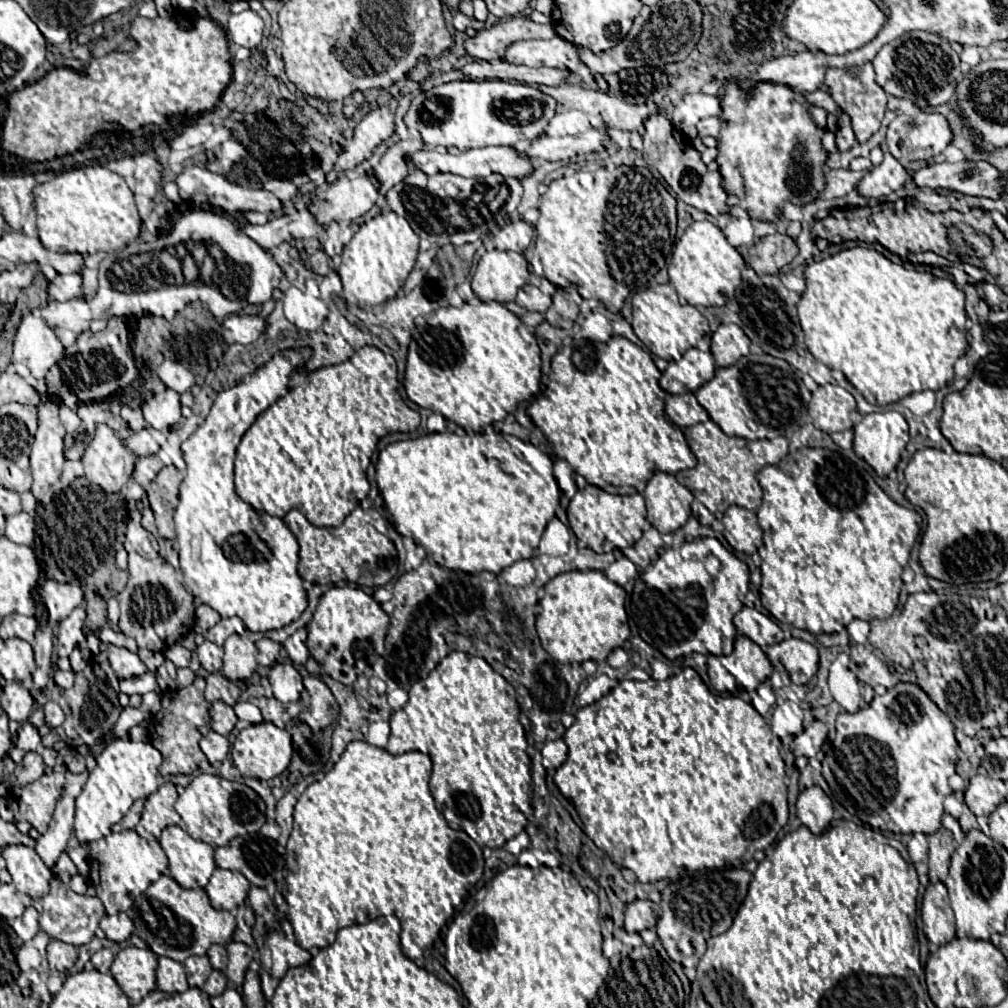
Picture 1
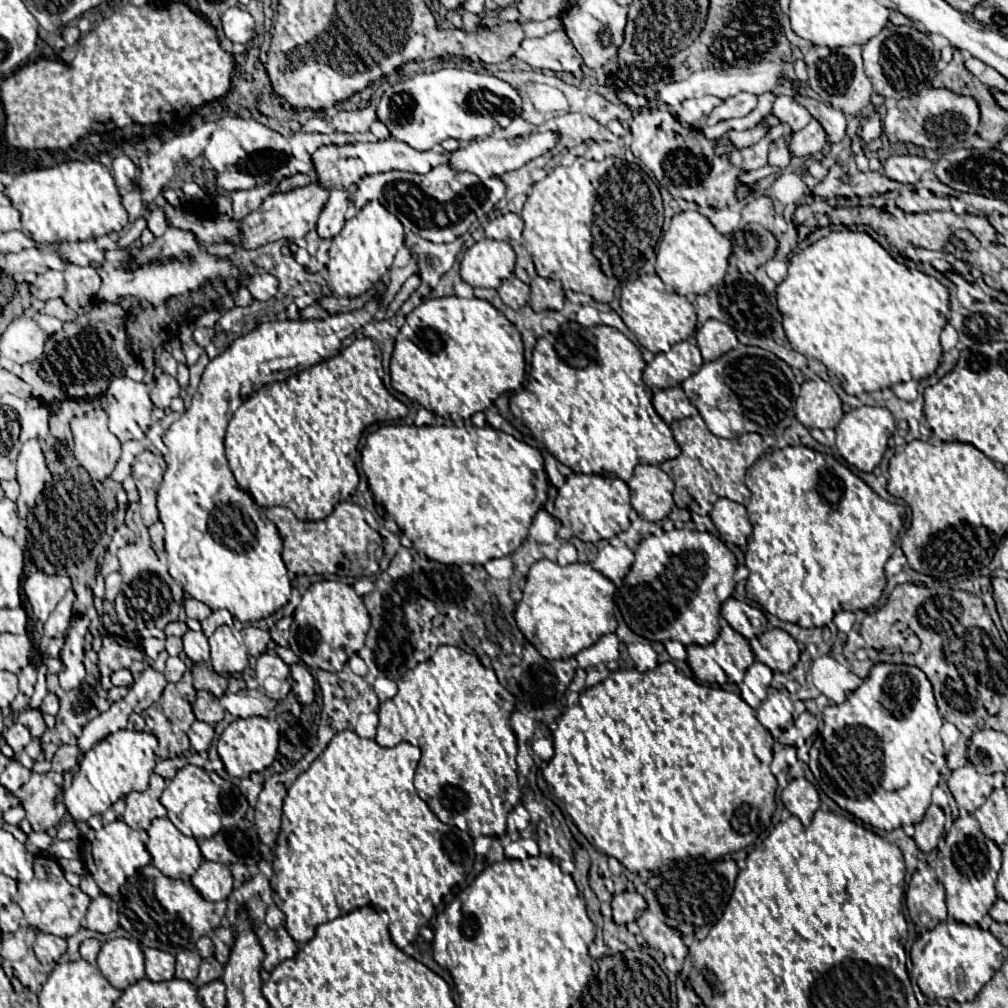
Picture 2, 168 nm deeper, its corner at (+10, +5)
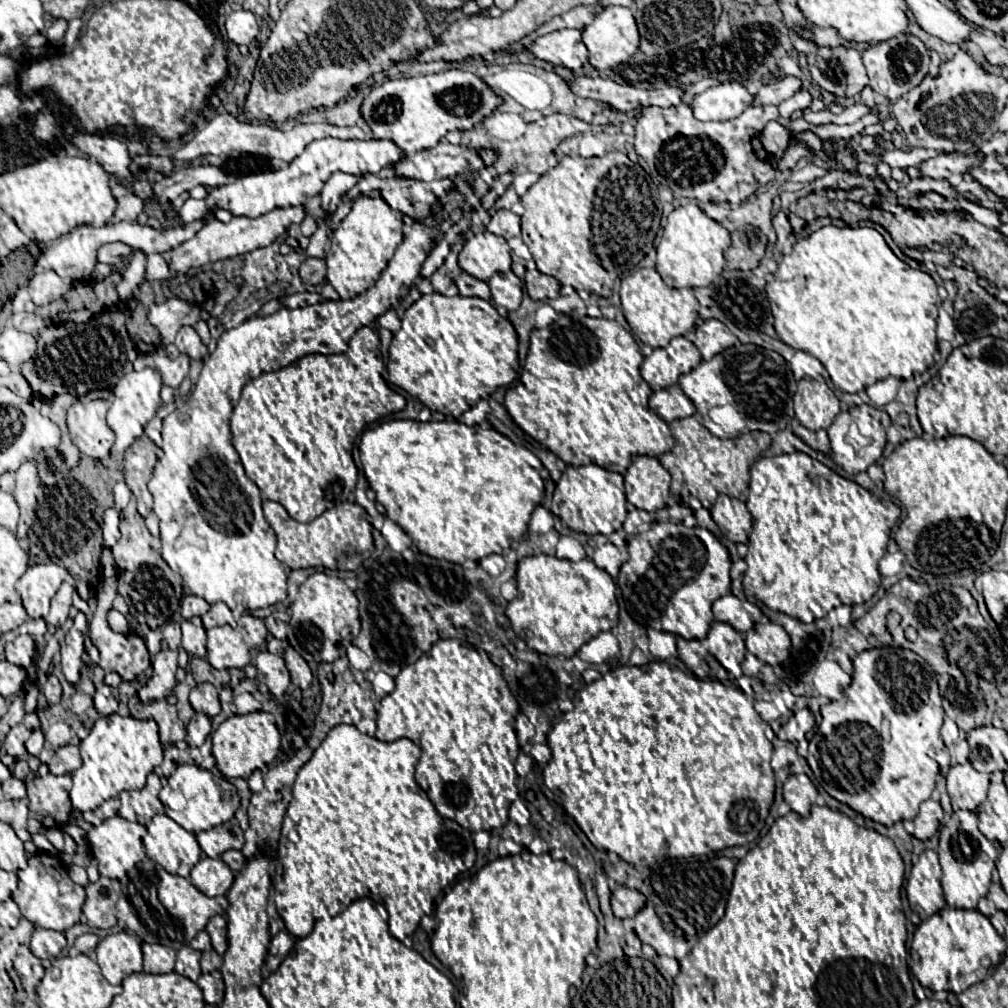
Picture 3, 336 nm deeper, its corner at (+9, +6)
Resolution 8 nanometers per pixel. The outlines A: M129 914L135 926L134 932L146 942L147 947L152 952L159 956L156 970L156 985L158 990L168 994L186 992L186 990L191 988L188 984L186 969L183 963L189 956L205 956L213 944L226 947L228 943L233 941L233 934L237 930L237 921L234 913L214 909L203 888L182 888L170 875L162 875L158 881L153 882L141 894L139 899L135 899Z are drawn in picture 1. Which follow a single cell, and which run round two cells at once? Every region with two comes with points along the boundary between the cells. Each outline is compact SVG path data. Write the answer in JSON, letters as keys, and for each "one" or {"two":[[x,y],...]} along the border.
{"A":{"two":[[159,957],[162,955],[171,957],[182,963]]}}

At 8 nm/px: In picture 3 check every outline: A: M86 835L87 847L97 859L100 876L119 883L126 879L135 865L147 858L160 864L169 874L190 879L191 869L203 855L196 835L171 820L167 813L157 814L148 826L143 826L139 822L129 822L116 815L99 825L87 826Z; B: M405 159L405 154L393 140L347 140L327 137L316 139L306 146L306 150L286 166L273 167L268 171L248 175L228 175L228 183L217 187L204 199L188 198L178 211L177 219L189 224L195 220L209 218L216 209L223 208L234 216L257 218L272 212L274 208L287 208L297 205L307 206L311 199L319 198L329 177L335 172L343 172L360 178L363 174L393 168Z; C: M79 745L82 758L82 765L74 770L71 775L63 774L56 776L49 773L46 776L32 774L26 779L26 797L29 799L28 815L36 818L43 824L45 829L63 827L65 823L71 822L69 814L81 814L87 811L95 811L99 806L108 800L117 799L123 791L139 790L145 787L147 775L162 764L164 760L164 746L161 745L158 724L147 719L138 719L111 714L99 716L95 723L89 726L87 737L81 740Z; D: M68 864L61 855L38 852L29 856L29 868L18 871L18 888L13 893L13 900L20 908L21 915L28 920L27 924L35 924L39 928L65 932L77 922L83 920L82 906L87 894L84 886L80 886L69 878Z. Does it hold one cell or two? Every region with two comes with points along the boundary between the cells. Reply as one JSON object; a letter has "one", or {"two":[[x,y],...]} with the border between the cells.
{"A":{"two":[[146,826],[146,832],[141,837],[141,841],[147,857]]},"B":"one","C":{"two":[[70,775],[71,785],[68,795],[74,811]]},"D":"one"}

